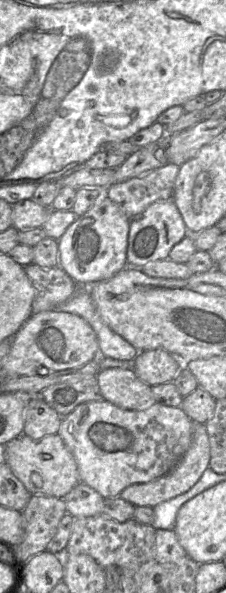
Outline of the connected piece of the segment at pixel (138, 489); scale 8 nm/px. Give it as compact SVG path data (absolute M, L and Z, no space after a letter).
M194 423L192 441L181 460L164 476L148 483L133 484L125 488L119 497L137 506L154 508L156 505L173 499L190 490L209 467L210 444L205 424Z

